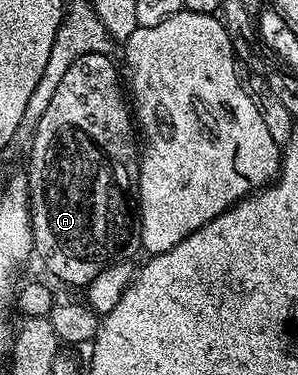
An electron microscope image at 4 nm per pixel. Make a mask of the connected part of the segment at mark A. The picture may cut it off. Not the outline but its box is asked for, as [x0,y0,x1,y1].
[29,54,139,288]

